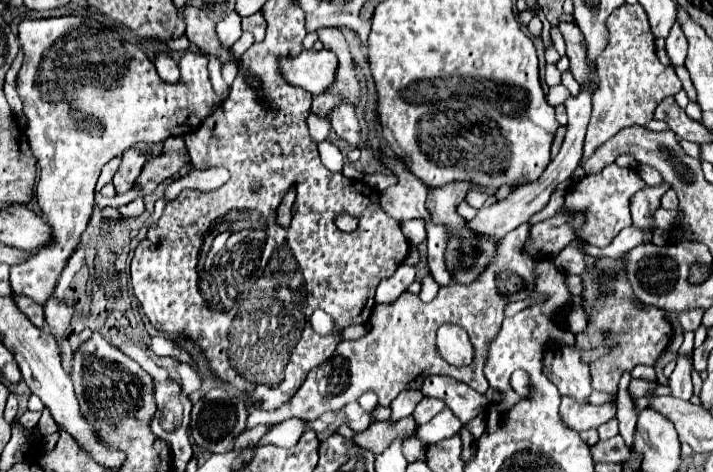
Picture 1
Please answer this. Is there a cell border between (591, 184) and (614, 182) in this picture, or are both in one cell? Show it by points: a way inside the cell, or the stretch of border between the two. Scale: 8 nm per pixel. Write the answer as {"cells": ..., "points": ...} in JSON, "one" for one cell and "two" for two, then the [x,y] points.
{"cells":"one","points":[[603,188]]}

